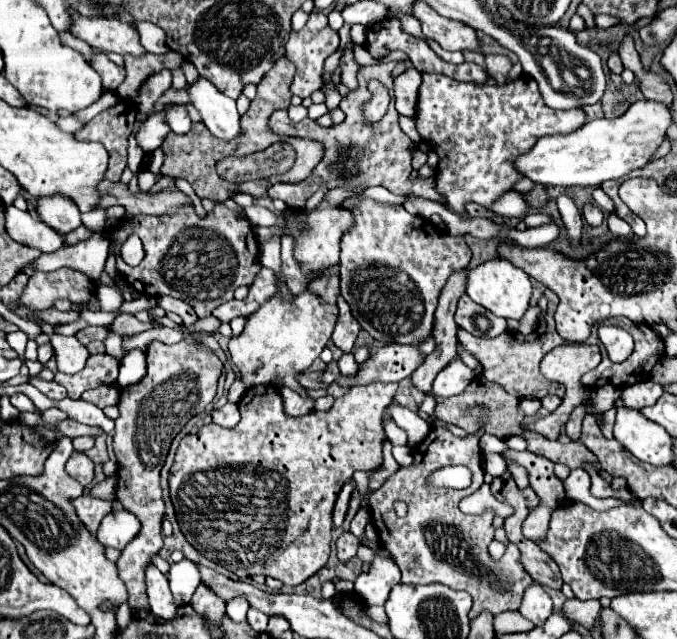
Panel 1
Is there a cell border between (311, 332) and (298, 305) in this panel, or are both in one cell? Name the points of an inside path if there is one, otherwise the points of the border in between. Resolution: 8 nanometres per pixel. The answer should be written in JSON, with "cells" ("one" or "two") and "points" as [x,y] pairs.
{"cells":"one","points":[[306,317]]}

